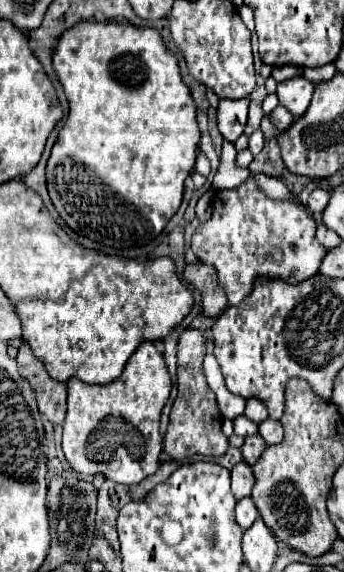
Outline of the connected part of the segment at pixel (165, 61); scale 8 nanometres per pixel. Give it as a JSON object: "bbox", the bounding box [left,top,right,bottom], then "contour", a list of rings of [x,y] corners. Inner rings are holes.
{"bbox":[46,20,200,248],"contour":[[[86,20],[78,24],[92,24],[92,26],[74,26],[62,34],[62,40],[58,40],[56,52],[54,52],[54,70],[60,78],[60,84],[64,86],[70,112],[64,128],[58,134],[58,140],[52,148],[48,166],[46,166],[46,176],[48,176],[48,192],[50,198],[58,210],[58,214],[64,218],[64,222],[82,236],[88,236],[90,240],[112,246],[112,248],[134,248],[134,246],[146,246],[152,242],[168,224],[168,220],[176,214],[176,210],[182,204],[182,194],[184,194],[184,180],[190,176],[190,170],[196,164],[198,156],[198,146],[200,146],[200,130],[196,122],[196,104],[192,100],[190,88],[182,80],[180,74],[180,64],[176,54],[164,44],[160,32],[156,28],[136,28],[132,24],[122,24],[122,22],[96,22],[96,20]]]}

